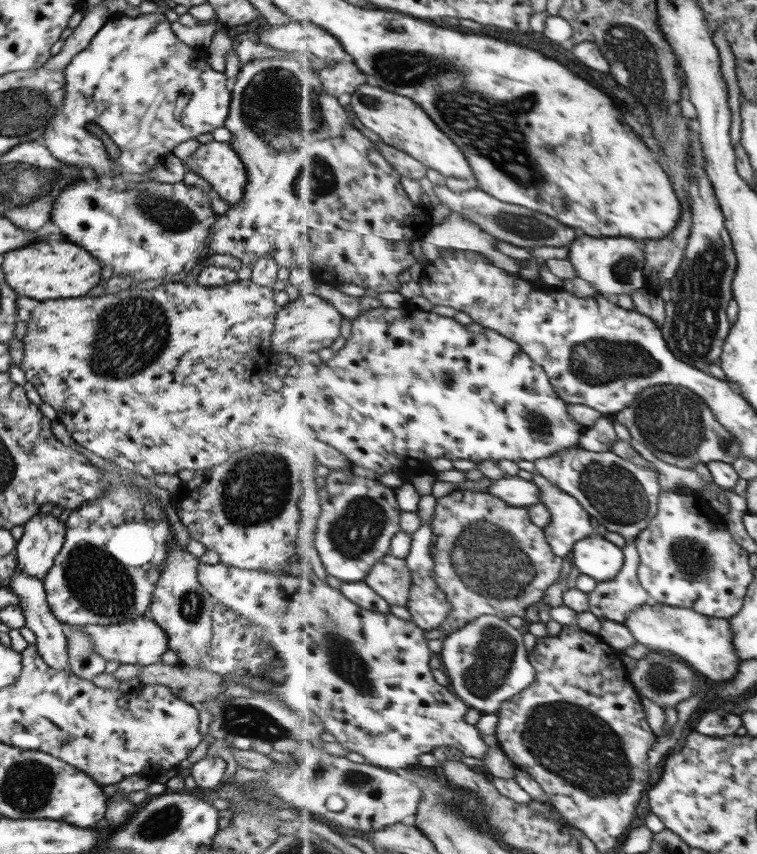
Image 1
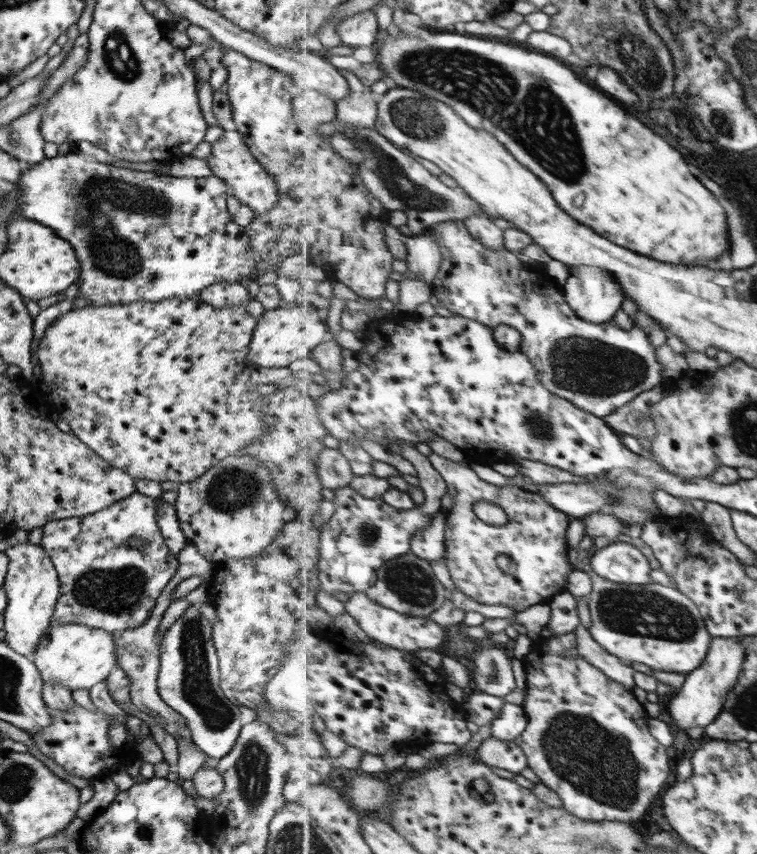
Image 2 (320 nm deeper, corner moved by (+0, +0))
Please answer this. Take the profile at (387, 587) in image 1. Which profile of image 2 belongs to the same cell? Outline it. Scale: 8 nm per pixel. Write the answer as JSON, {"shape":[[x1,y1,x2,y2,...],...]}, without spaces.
{"shape":[[412,552,387,561,378,571,377,582,366,593,385,608,418,617,431,616,450,598,449,591,433,576,431,563]]}

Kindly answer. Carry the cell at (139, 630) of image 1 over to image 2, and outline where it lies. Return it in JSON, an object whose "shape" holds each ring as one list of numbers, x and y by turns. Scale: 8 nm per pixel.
{"shape":[[53,622,45,633,41,634,30,658,35,669,39,671,42,682,58,682,69,687,71,692,77,689,89,691,91,686,107,678,109,672,117,667,115,638,117,633,105,633,105,630,84,625,59,625]]}

